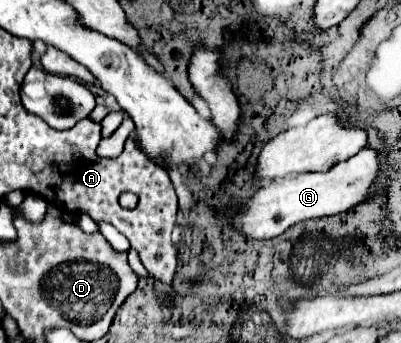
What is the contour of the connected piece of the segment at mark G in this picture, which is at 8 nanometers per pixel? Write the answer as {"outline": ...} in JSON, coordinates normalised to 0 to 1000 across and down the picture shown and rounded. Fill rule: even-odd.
{"outline":[[[913,426],[878,461],[833,478],[813,501],[763,501],[763,507],[678,525],[673,536],[658,531],[643,548],[643,560],[613,595],[603,595],[599,618],[579,641],[579,659],[638,700],[683,694],[698,688],[713,665],[758,647],[768,636],[848,624],[903,589],[918,589],[928,577],[928,542],[948,507],[943,455],[948,449],[938,431]]]}

